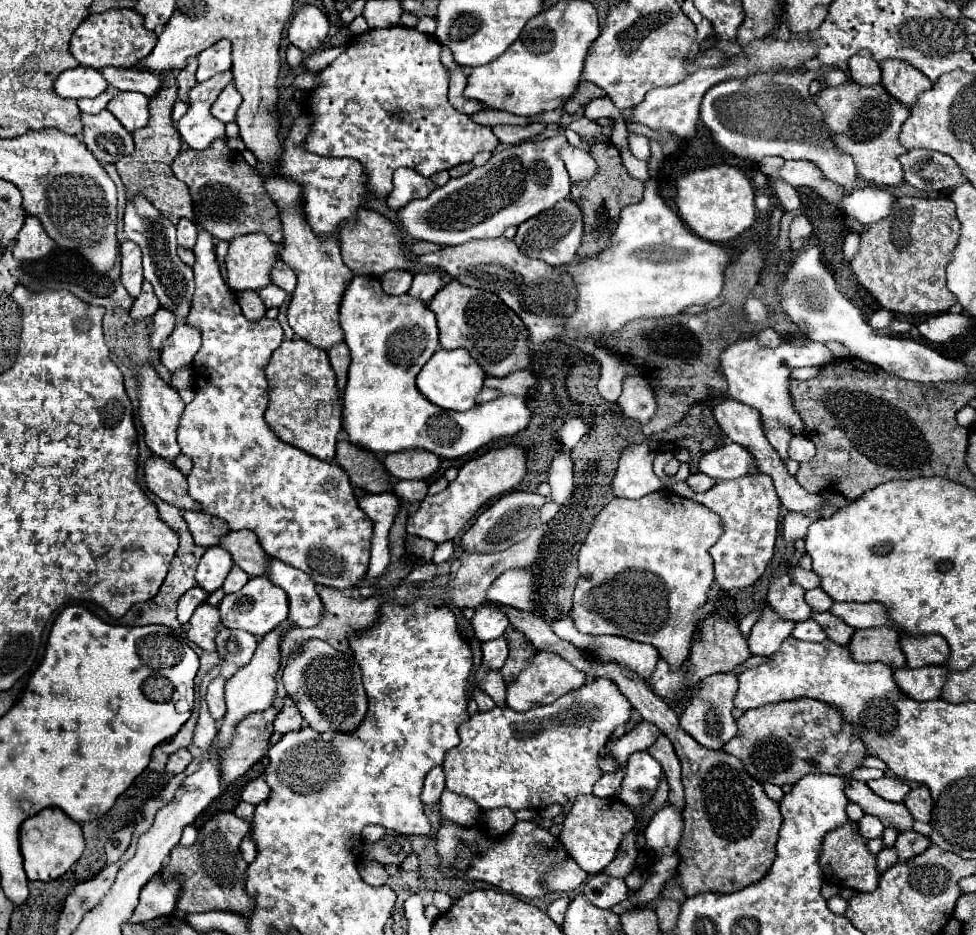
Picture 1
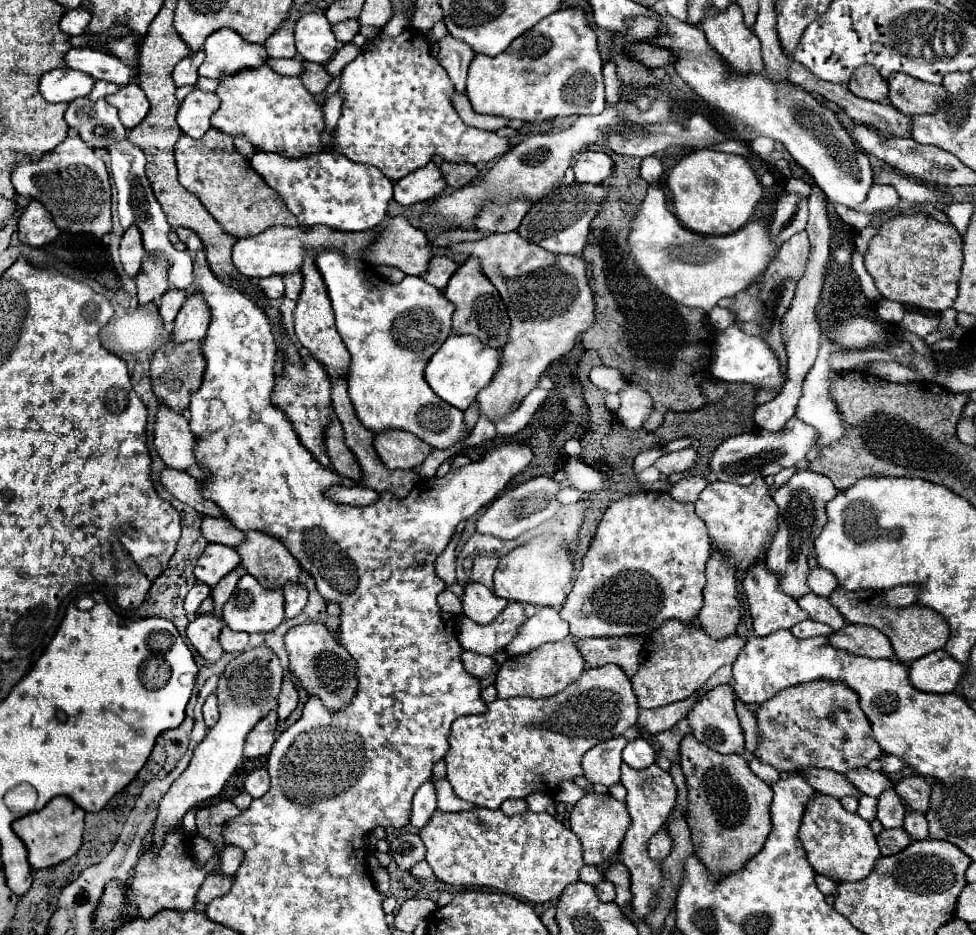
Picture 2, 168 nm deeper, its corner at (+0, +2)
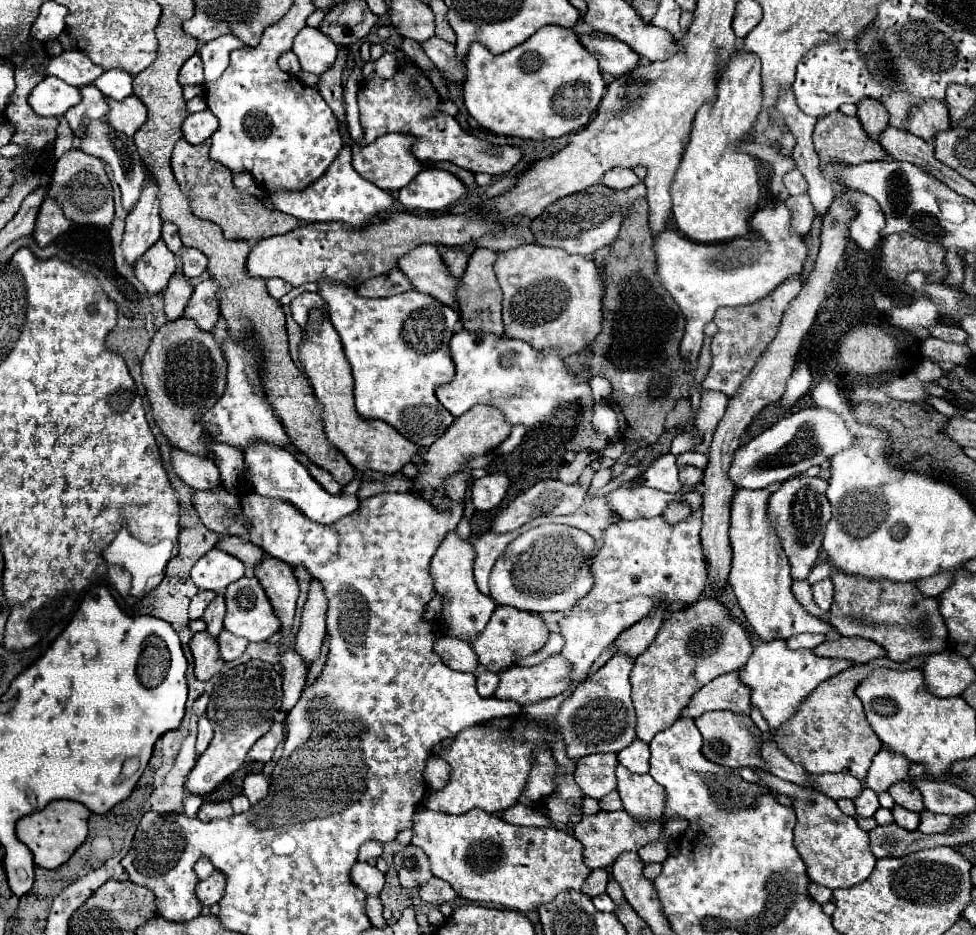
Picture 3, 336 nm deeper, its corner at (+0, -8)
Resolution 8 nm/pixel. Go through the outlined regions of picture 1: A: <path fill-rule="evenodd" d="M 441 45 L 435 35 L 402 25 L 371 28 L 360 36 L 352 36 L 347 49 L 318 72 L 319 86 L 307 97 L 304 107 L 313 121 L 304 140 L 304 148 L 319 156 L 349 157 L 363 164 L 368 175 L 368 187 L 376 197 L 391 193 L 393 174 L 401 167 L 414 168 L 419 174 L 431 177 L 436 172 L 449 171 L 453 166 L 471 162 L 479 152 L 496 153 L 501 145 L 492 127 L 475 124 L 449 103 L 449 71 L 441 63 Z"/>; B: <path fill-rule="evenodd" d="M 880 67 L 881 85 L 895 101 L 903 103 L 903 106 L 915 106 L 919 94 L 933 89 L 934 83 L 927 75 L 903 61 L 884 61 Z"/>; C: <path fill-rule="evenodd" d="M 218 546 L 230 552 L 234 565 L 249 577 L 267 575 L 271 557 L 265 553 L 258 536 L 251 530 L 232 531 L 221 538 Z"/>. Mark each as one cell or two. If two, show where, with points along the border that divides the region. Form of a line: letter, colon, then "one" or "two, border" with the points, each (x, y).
A: one
B: one
C: one

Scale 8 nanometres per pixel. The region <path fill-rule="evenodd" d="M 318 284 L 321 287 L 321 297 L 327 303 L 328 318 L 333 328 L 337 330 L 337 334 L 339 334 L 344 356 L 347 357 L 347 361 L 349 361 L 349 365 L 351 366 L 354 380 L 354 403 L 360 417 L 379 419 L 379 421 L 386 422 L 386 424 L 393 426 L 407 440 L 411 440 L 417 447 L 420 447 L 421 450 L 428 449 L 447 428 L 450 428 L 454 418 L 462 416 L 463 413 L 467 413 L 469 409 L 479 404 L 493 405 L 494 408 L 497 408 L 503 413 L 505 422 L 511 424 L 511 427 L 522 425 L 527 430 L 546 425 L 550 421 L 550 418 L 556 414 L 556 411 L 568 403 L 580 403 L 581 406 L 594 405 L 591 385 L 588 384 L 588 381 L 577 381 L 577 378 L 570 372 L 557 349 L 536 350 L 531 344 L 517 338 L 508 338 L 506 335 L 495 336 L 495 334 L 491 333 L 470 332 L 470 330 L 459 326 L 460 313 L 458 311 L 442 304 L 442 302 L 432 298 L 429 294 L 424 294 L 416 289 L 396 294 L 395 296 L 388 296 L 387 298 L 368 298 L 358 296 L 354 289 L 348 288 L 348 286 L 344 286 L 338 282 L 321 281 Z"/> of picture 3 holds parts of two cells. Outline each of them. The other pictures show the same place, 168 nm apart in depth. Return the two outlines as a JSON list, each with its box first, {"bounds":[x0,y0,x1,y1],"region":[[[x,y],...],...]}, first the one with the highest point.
[{"bounds":[318,281,460,450],"region":[[[321,281],[318,284],[321,297],[327,303],[328,318],[339,334],[344,356],[351,366],[354,403],[360,417],[386,422],[421,450],[428,449],[454,420],[437,400],[436,390],[451,382],[456,374],[450,341],[459,326],[460,313],[416,289],[387,298],[368,298],[358,296],[354,289],[338,282]]]},{"bounds":[436,326,594,430],"region":[[[457,326],[450,341],[450,354],[456,374],[451,382],[437,388],[436,397],[454,418],[473,406],[493,405],[511,427],[522,425],[530,430],[546,425],[556,411],[568,403],[594,405],[591,385],[588,381],[577,381],[557,349],[536,350],[524,340],[470,332]]]}]

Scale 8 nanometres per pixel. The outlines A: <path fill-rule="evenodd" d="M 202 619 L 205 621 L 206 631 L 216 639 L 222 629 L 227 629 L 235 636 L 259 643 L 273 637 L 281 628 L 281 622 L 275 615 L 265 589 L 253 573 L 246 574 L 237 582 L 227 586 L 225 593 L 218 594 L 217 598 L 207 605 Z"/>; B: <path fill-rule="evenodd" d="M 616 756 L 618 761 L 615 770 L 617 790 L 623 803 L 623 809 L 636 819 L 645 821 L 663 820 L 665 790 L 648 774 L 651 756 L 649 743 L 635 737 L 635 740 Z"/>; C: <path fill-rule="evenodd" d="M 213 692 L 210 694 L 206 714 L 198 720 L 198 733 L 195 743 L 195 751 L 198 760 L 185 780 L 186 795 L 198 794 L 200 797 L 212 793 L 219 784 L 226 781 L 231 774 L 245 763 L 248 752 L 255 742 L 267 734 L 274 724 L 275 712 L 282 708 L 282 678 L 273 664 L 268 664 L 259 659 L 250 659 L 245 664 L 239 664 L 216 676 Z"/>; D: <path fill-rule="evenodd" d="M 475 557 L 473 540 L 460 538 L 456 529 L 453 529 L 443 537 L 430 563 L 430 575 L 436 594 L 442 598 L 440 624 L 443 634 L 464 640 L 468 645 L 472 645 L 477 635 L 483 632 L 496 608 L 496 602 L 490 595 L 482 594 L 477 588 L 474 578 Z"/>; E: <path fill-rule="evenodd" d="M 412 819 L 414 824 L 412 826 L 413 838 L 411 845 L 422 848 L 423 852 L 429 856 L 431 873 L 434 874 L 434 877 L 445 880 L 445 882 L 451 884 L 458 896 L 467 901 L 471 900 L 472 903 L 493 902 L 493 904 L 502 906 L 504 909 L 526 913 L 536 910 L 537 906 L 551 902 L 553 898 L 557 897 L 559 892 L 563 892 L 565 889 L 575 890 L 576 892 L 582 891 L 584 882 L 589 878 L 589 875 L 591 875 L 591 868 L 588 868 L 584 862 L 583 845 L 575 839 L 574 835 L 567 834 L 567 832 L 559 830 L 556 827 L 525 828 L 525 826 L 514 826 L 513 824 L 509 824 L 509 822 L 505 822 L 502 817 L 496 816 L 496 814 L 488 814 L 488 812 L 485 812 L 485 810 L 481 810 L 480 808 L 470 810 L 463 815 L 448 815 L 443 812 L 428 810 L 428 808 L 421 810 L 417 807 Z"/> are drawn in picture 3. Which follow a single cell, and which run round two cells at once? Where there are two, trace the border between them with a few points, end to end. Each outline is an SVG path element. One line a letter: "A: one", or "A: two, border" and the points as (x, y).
A: two, border (223, 594), (225, 608), (224, 628)
B: two, border (618, 763), (620, 762), (635, 773), (647, 773)
C: two, border (203, 715), (211, 722), (213, 734), (200, 756)
D: one
E: one

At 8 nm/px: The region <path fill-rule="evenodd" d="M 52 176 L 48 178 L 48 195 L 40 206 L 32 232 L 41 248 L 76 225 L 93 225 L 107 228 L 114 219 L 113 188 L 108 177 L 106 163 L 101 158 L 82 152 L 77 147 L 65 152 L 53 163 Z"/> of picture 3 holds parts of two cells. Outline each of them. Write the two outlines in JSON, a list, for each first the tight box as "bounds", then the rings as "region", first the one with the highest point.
[{"bounds":[48,146,114,227],"region":[[[74,146],[53,165],[52,176],[48,178],[48,195],[60,203],[66,218],[72,221],[73,226],[109,227],[114,219],[114,197],[106,163]]]},{"bounds":[32,195,73,248],"region":[[[47,195],[43,205],[40,206],[32,232],[33,238],[41,248],[51,245],[66,231],[73,228],[71,220],[66,218],[63,207],[52,196]]]}]

